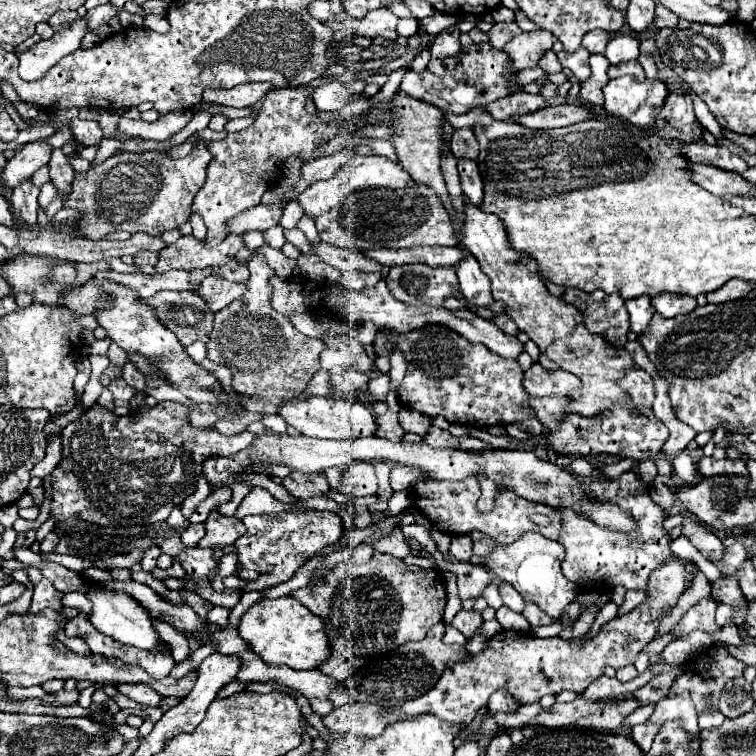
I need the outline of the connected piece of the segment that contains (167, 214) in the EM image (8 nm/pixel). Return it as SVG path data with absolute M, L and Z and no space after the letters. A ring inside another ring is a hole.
M198 140L192 148L192 152L186 158L170 158L160 150L152 152L114 152L110 158L106 158L102 164L92 164L88 172L74 174L72 190L64 198L64 208L74 208L80 212L80 216L74 222L60 224L62 230L76 230L80 238L88 240L104 240L112 232L146 232L150 236L162 236L166 230L176 230L190 218L190 204L196 196L196 192L206 182L206 166L212 160L212 154L206 150L206 146Z

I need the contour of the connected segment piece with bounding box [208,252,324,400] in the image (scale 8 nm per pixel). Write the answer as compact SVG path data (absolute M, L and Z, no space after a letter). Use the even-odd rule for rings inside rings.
M254 252L248 270L248 292L216 312L212 340L208 342L208 358L230 368L234 378L232 388L242 394L274 396L278 400L298 396L320 370L320 352L324 350L324 344L298 332L286 316L272 308L270 278L276 274L268 266L264 254Z

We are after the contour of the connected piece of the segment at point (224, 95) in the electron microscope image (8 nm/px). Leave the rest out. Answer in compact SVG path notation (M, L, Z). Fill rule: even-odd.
M248 82L234 88L208 88L204 92L204 100L234 108L246 108L254 106L270 88L272 86L268 82Z

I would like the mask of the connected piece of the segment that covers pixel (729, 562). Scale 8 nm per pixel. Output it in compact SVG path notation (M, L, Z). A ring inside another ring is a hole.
M734 542L732 546L726 548L726 556L724 556L724 570L722 570L722 576L726 576L726 570L732 572L732 568L738 568L740 562L744 562L748 558L748 552L744 548L744 544L740 542Z

